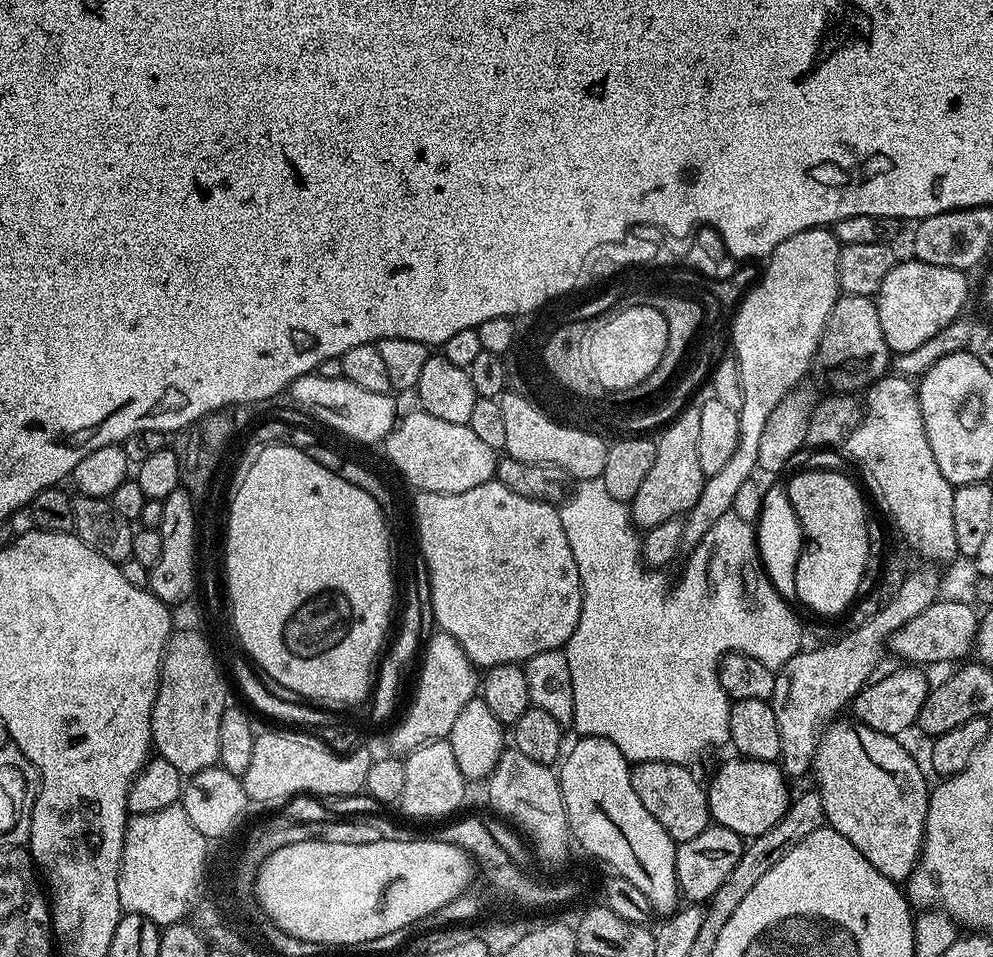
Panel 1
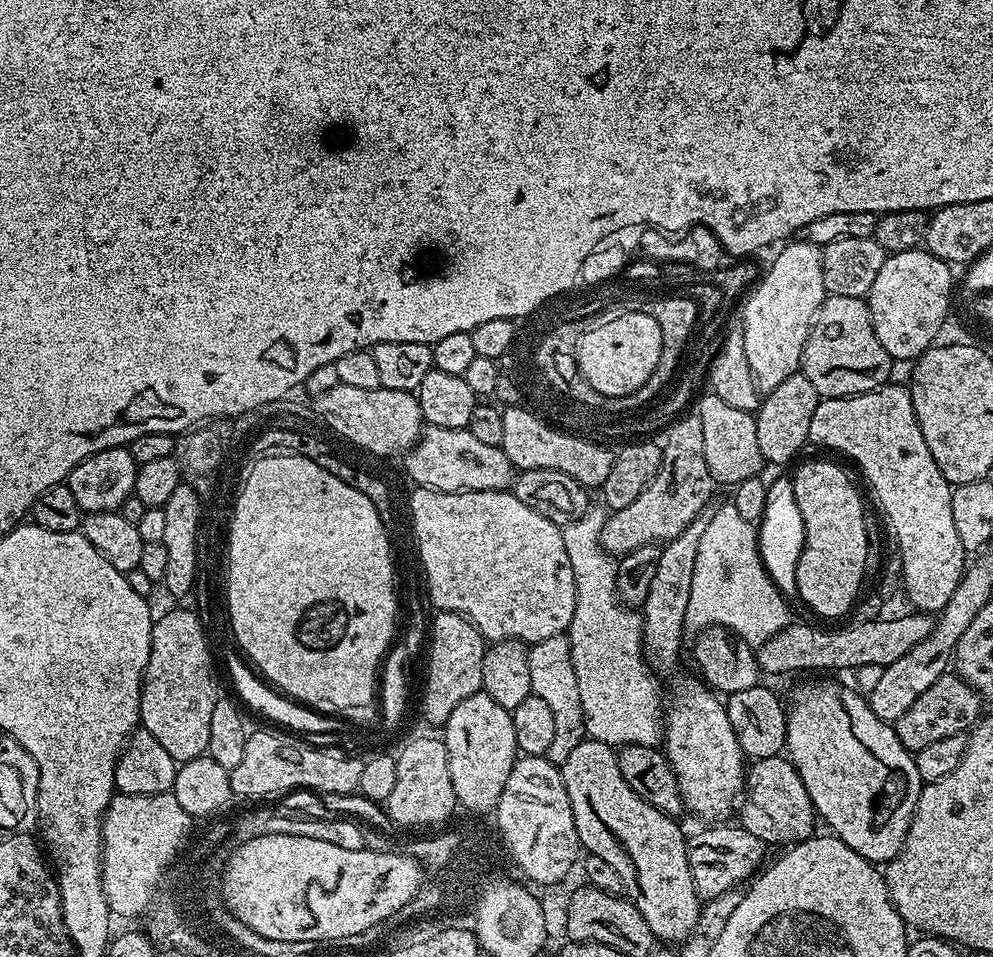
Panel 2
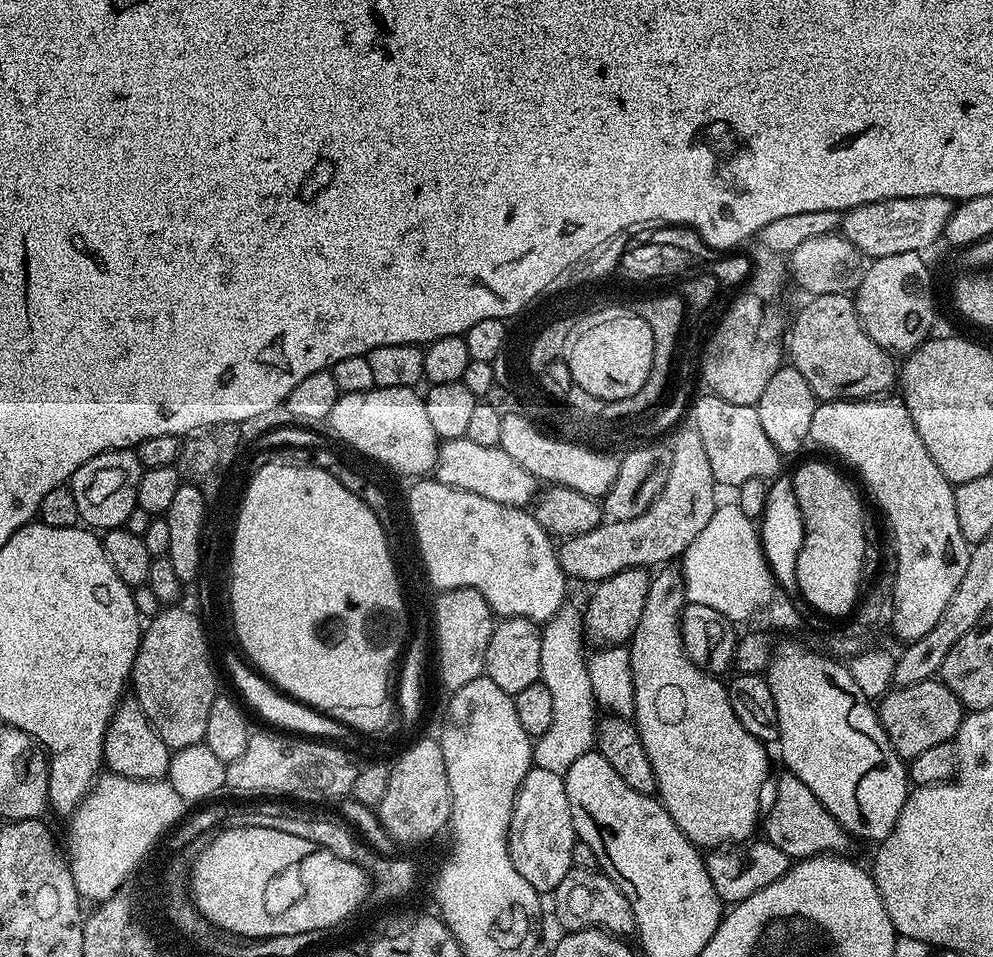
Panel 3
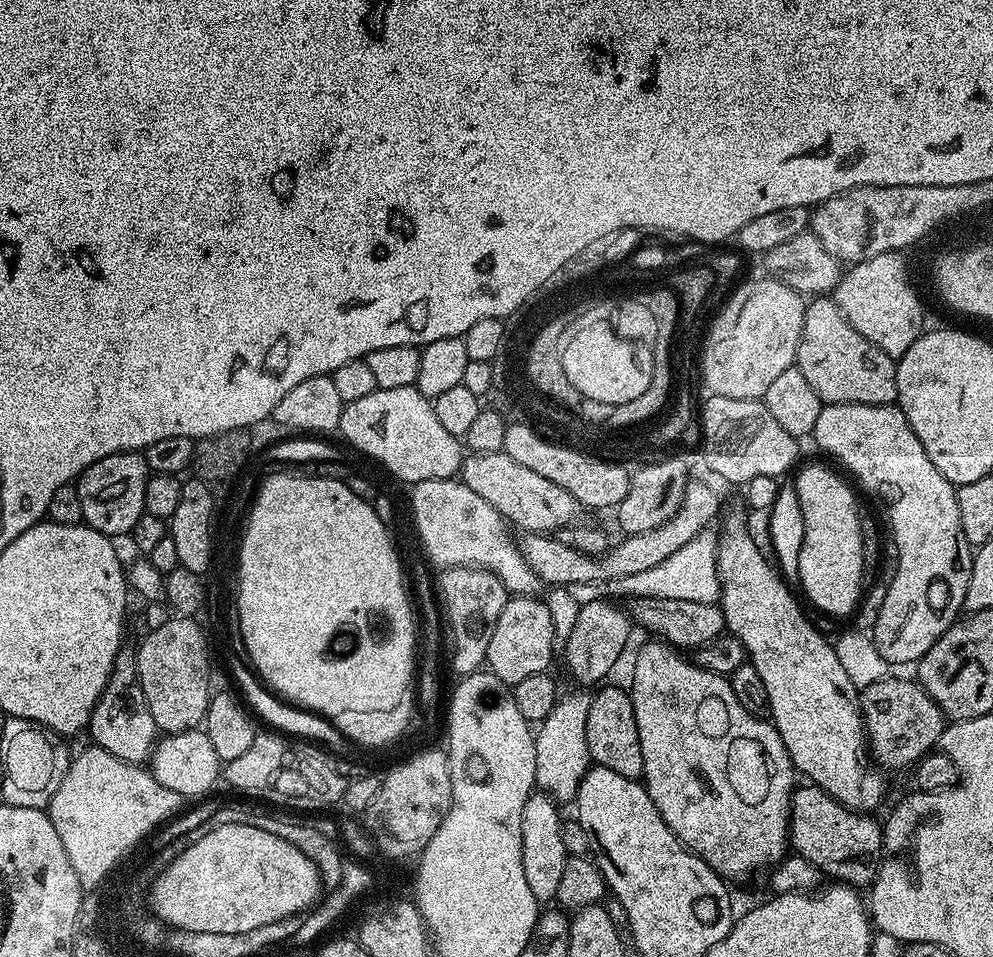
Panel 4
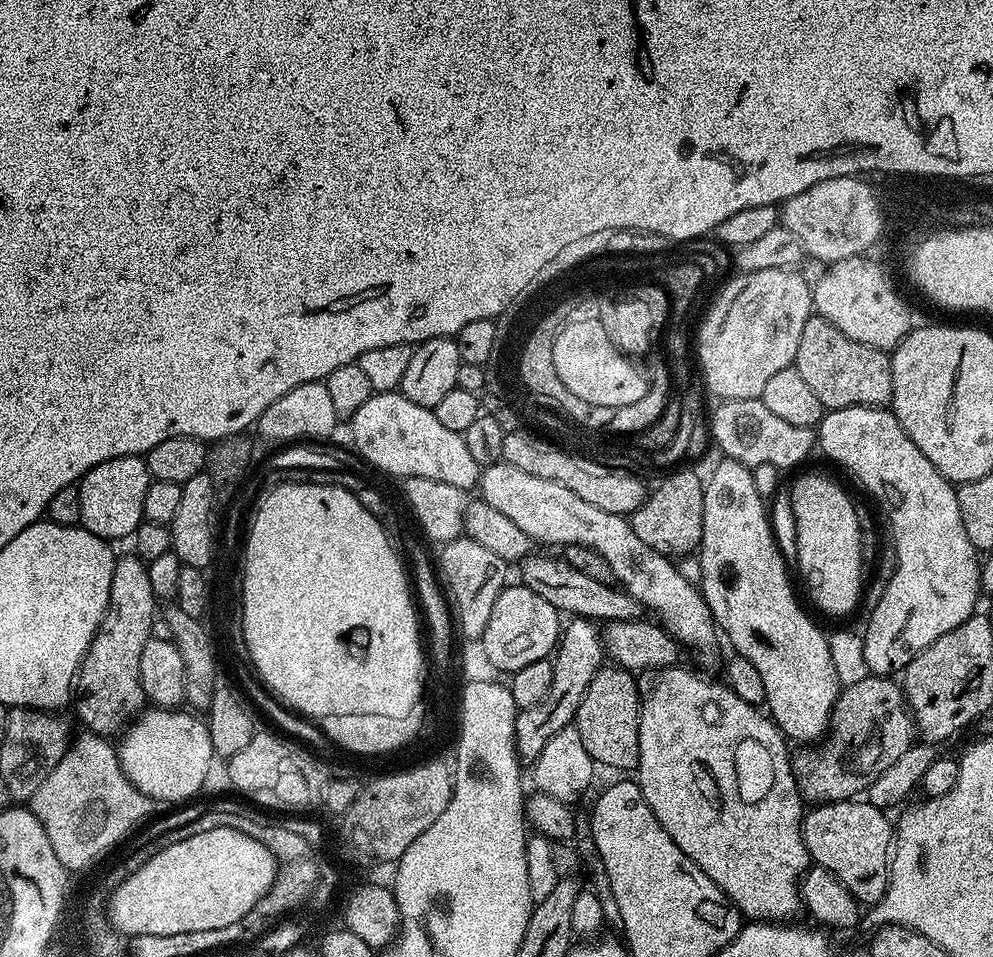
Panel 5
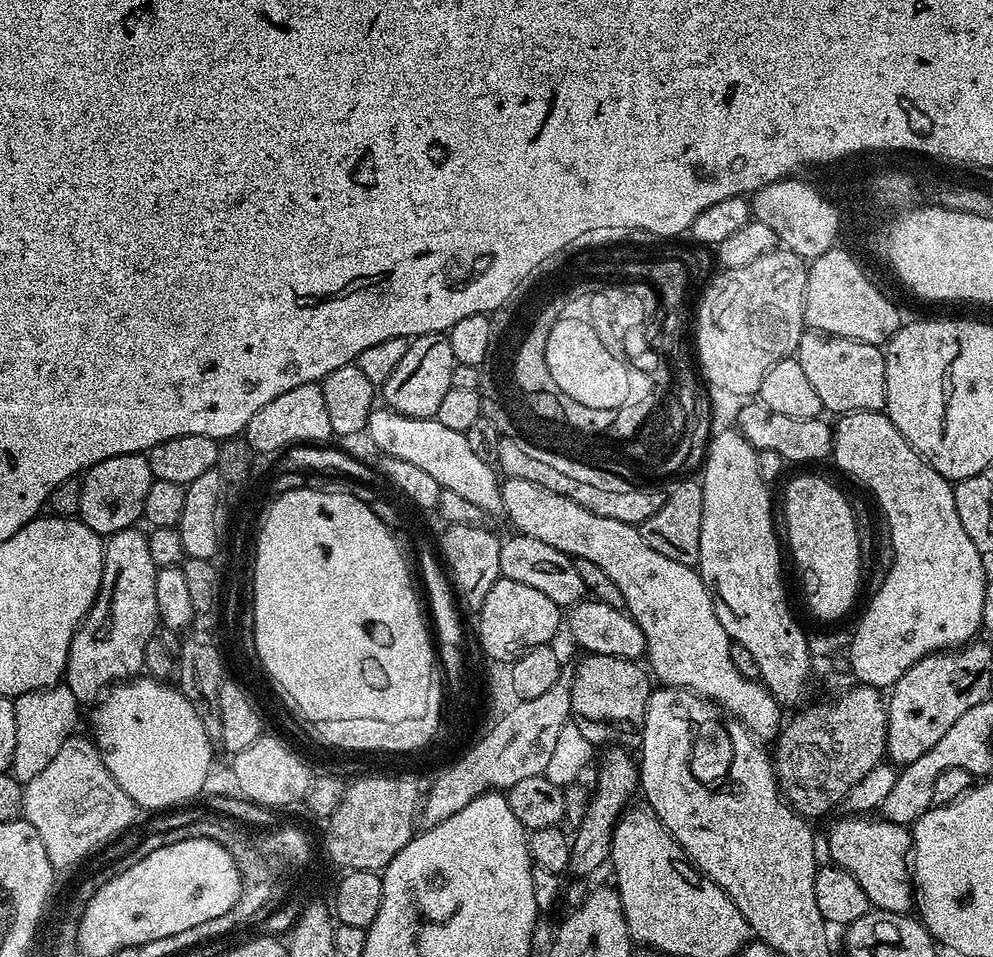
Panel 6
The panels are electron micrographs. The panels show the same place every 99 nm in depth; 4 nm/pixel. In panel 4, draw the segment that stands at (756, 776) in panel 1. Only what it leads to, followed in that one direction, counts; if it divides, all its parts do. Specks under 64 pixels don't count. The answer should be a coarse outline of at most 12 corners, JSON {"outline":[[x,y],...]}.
{"outline":[[815,784],[792,794],[793,853],[857,890],[884,833]]}

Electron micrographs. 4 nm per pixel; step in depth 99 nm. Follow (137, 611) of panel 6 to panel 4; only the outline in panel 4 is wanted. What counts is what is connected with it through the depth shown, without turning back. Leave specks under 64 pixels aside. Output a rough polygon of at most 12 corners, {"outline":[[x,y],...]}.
{"outline":[[121,647],[86,732],[91,743],[143,765],[158,729]]}

